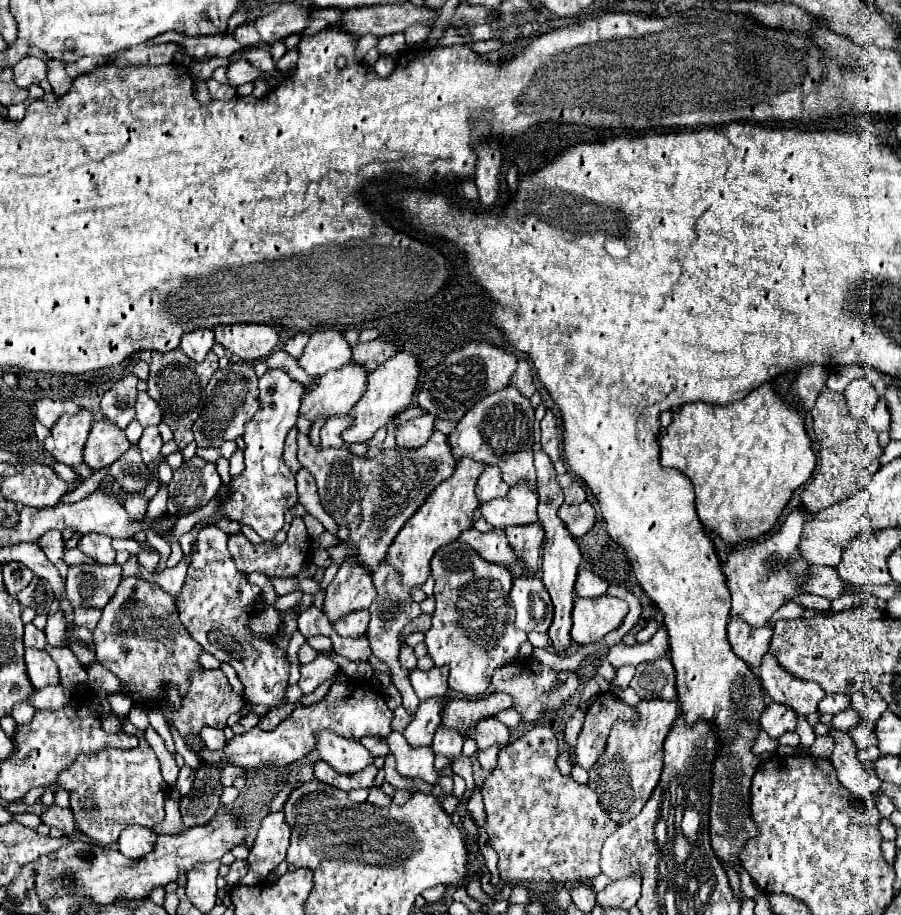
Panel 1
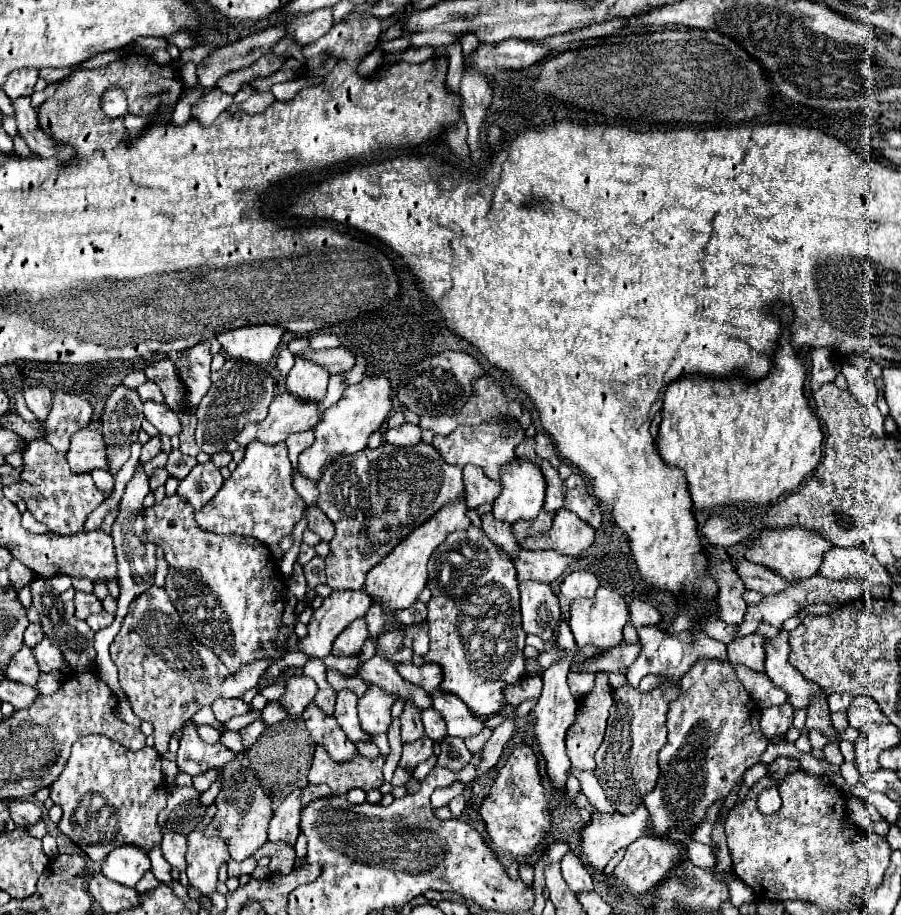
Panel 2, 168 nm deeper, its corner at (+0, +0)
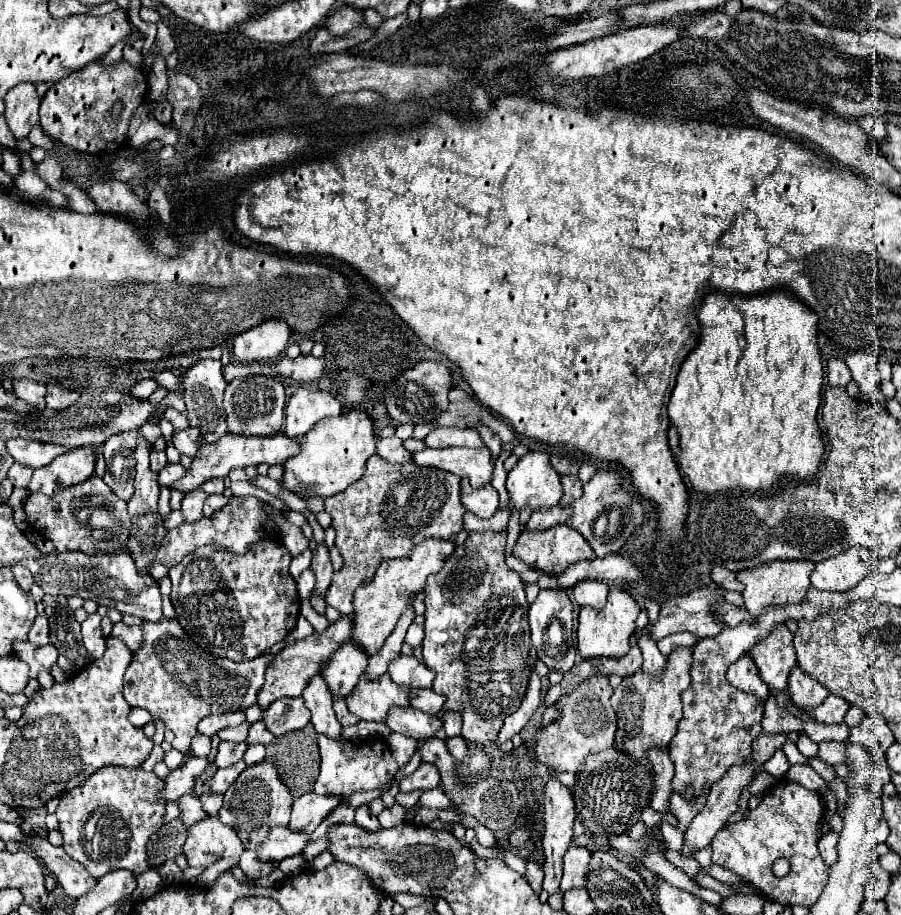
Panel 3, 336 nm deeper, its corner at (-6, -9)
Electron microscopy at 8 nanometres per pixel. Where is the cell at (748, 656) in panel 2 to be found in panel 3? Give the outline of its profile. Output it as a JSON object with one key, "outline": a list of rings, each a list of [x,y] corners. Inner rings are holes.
{"outline":[[[747,654],[729,666],[727,680],[735,688],[755,694],[763,700],[769,696],[769,686],[763,682],[763,678],[759,678],[759,670],[755,670],[755,662],[751,662],[751,658],[747,658]]]}

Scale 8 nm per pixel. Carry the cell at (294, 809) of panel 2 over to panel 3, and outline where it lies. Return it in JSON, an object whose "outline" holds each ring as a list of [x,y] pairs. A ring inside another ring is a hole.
{"outline":[[[315,792],[303,794],[293,802],[293,812],[289,820],[291,830],[295,830],[297,834],[311,836],[313,830],[323,822],[323,818],[333,808],[337,808],[339,802],[341,802],[339,796],[317,796]]]}

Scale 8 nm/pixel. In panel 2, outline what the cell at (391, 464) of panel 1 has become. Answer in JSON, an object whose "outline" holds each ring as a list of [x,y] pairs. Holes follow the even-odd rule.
{"outline":[[[419,443],[413,447],[393,447],[381,445],[379,449],[363,449],[361,453],[339,457],[325,469],[319,487],[319,509],[333,521],[335,537],[331,539],[331,553],[327,555],[327,585],[333,591],[357,591],[365,583],[367,571],[387,557],[415,527],[423,525],[429,517],[433,517],[439,509],[449,503],[455,503],[463,497],[463,479],[461,467],[445,463],[437,449],[427,443]]]}

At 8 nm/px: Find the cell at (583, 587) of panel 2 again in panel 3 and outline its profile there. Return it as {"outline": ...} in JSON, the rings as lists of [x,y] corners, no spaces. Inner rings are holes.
{"outline":[[[583,580],[573,588],[573,598],[579,606],[591,606],[595,610],[601,610],[607,600],[609,586],[605,582],[595,580]]]}

